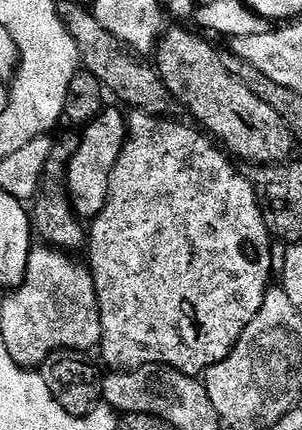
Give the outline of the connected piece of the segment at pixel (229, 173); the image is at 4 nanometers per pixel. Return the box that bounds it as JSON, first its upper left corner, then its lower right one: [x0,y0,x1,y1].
[89,110,273,377]

